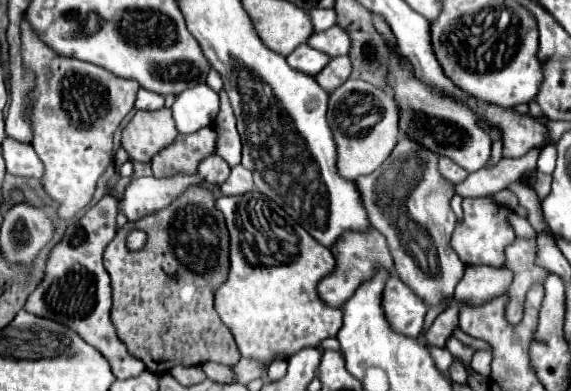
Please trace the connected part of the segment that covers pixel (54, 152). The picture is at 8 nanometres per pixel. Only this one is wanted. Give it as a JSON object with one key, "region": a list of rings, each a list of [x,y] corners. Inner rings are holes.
{"region":[[[21,24],[21,44],[23,44],[23,62],[27,68],[31,68],[37,74],[37,88],[31,94],[35,98],[35,108],[31,112],[31,124],[35,126],[35,138],[33,138],[33,148],[41,162],[45,164],[45,174],[43,174],[43,186],[47,194],[57,200],[59,214],[65,220],[71,220],[77,216],[93,198],[93,192],[97,188],[99,178],[111,164],[111,152],[113,152],[113,134],[119,128],[121,120],[129,114],[129,110],[135,104],[135,92],[139,90],[139,84],[135,80],[119,80],[105,68],[99,68],[95,64],[77,60],[77,58],[67,58],[67,56],[57,56],[47,44],[39,40],[39,36],[33,32],[31,24]]]}

